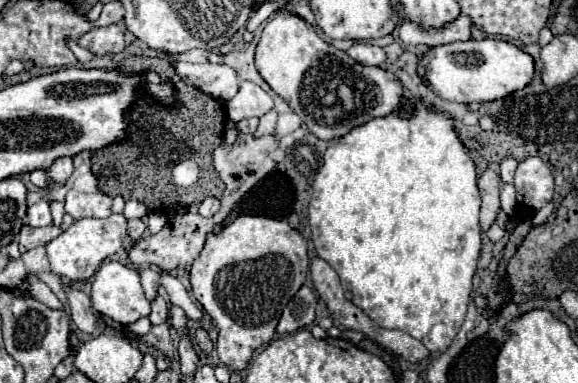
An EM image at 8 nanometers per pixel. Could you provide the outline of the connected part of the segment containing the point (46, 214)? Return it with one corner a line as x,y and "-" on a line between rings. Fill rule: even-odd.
42,198
38,204
34,204
34,206
28,208
26,224
28,224
28,226
48,226
48,224
52,224
50,202
48,202
46,198

